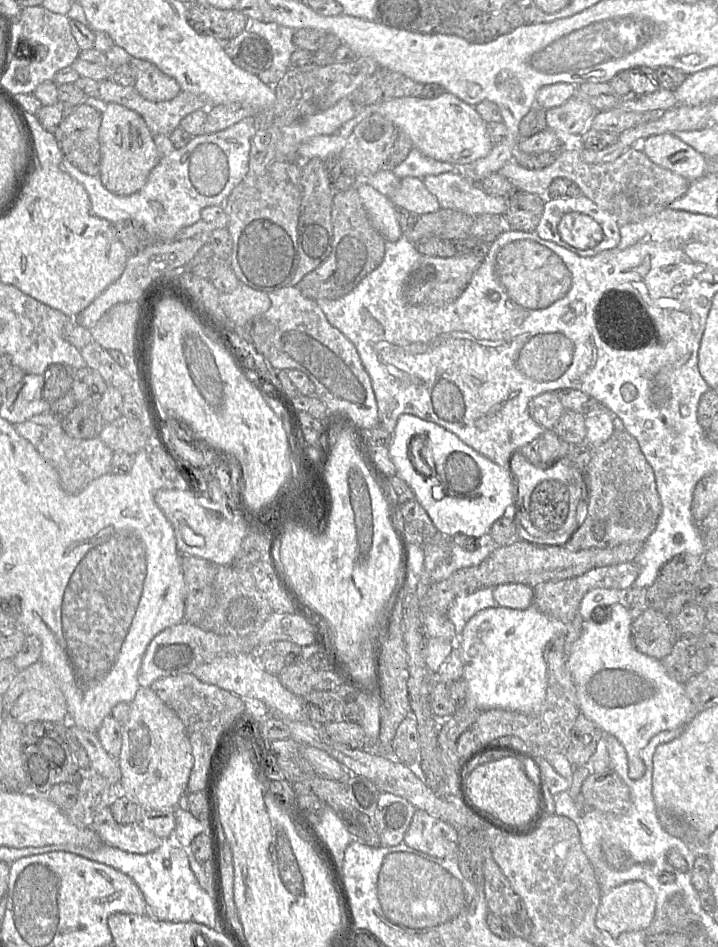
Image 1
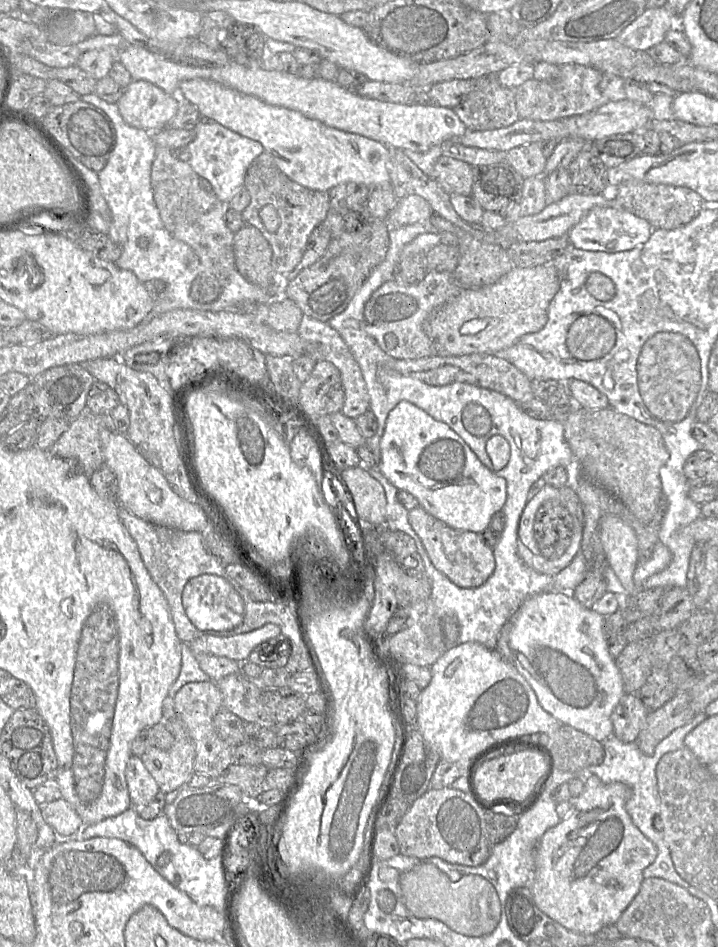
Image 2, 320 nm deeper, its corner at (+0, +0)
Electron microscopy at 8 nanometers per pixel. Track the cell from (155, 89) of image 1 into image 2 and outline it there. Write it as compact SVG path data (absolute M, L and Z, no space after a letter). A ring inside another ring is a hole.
M133 80L116 103L123 120L149 132L169 127L181 99L144 80Z

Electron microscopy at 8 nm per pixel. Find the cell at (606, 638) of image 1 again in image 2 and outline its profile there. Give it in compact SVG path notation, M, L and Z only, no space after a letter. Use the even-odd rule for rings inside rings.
M551 590L525 600L510 620L513 664L534 690L542 708L561 724L572 726L600 742L612 735L611 715L625 690L622 675L608 650L605 617L584 607L572 593Z

